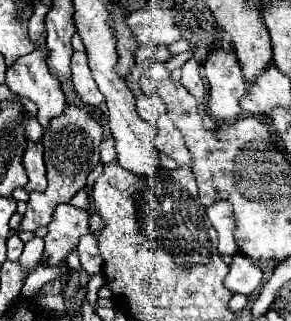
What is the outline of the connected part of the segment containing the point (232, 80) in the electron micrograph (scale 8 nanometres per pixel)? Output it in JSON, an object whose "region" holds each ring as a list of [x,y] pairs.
{"region":[[[212,50],[204,60],[204,72],[210,86],[208,112],[216,122],[228,122],[240,116],[240,100],[246,96],[246,80],[234,50]]]}

